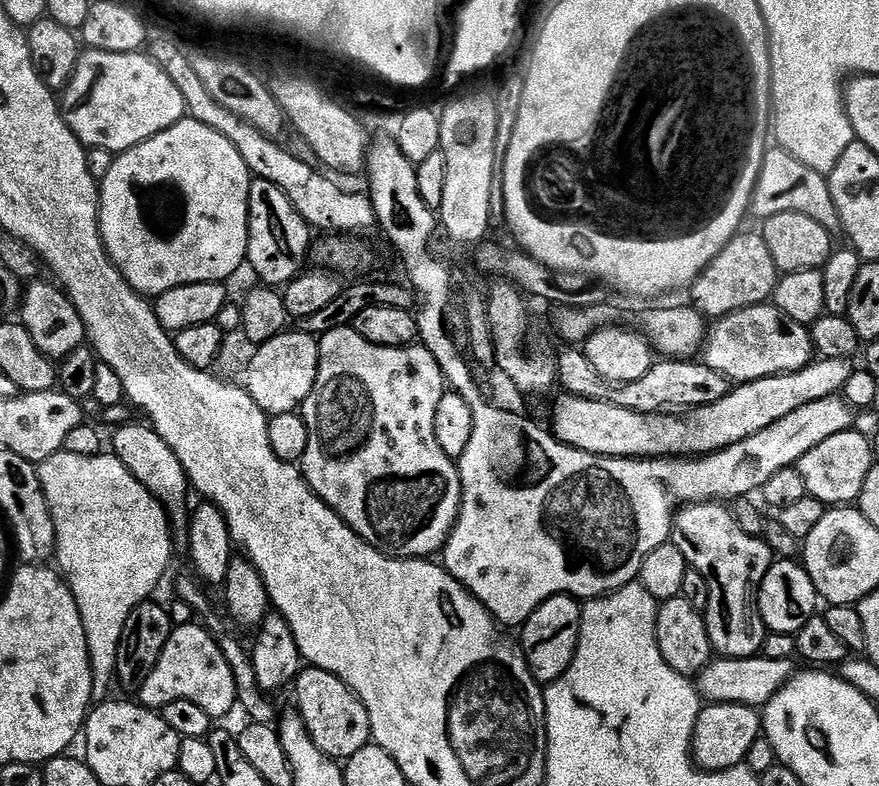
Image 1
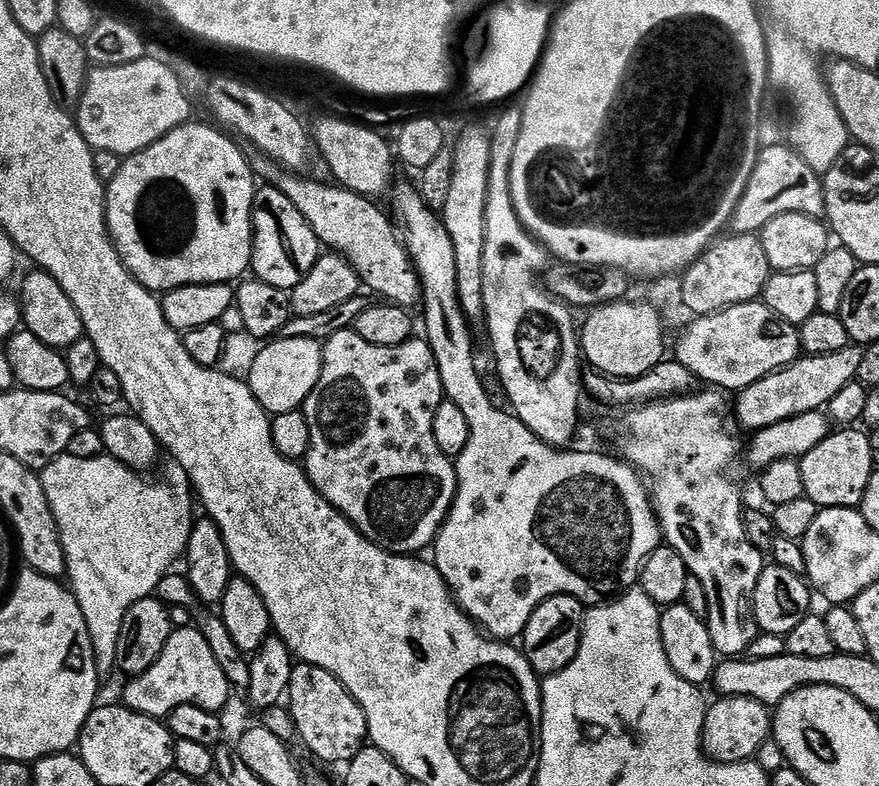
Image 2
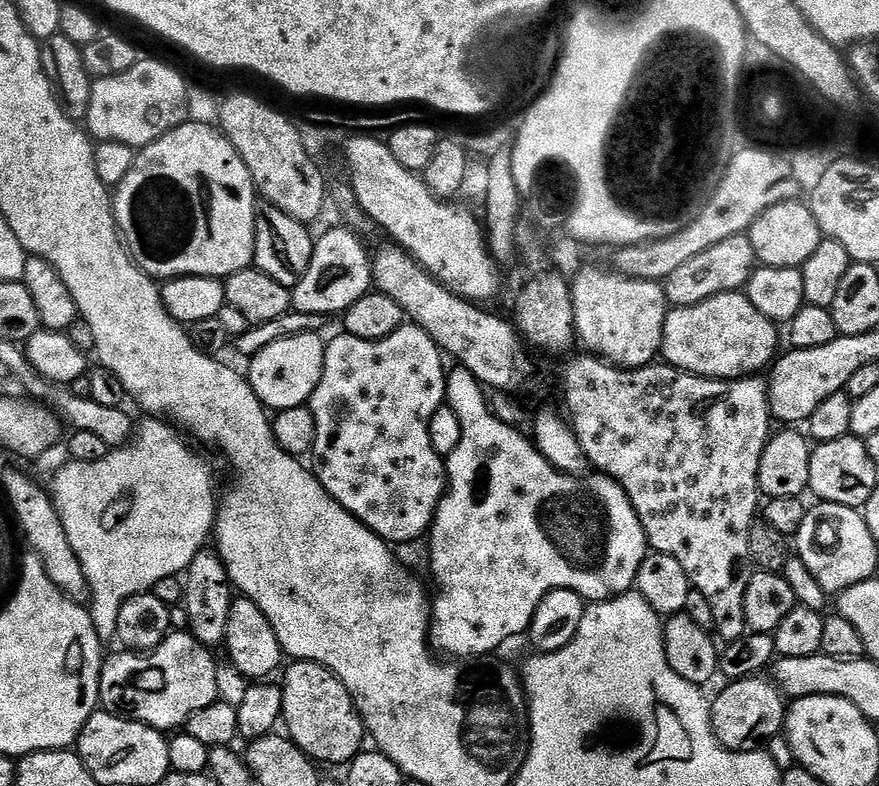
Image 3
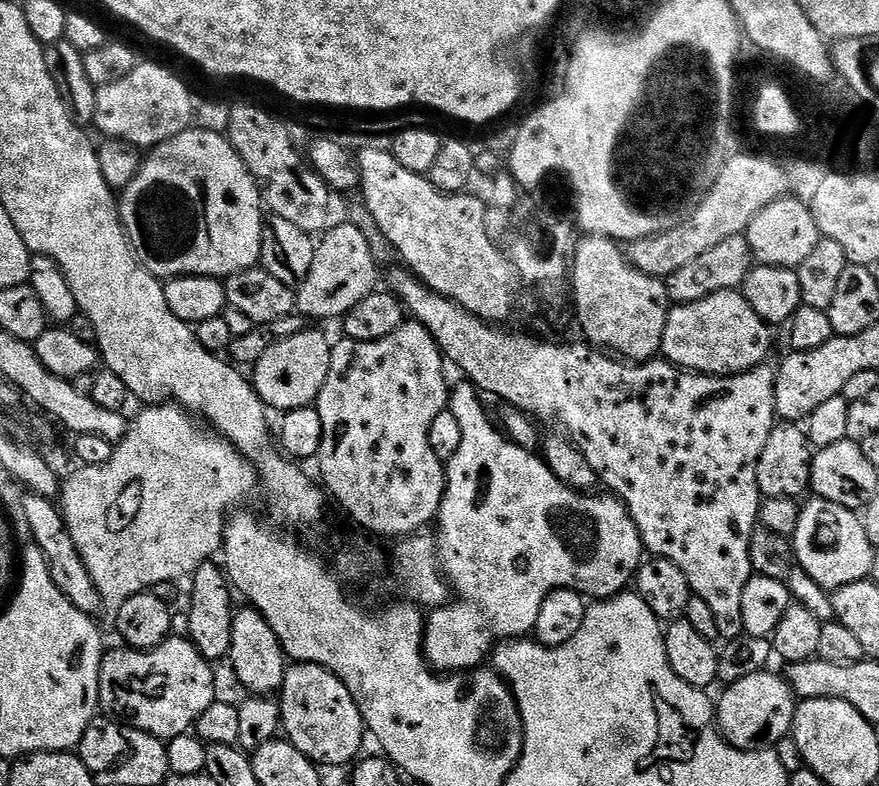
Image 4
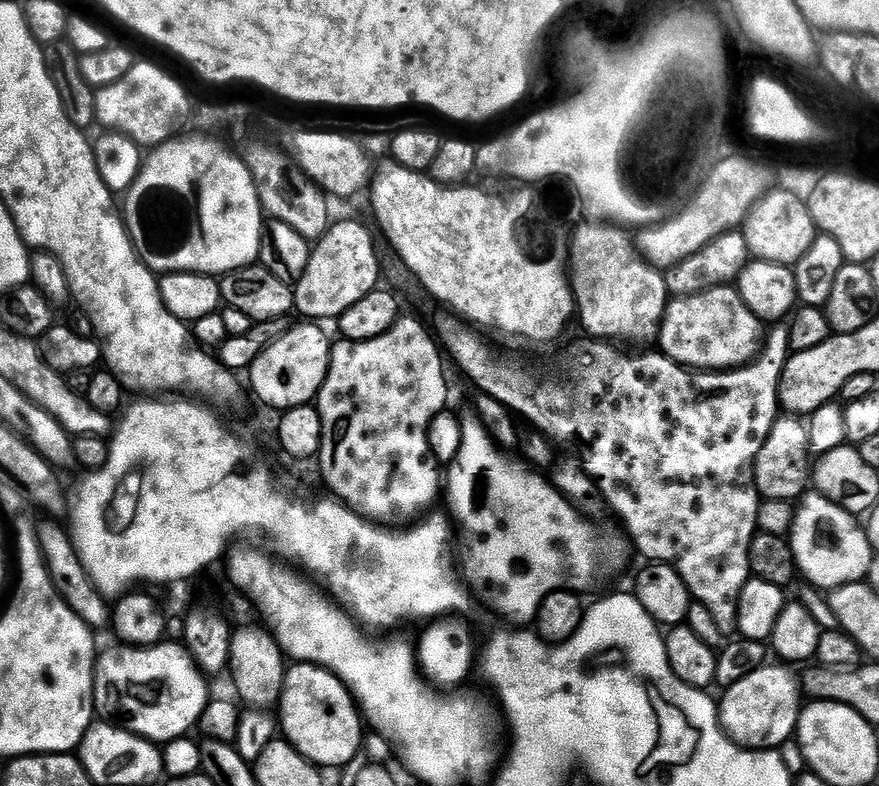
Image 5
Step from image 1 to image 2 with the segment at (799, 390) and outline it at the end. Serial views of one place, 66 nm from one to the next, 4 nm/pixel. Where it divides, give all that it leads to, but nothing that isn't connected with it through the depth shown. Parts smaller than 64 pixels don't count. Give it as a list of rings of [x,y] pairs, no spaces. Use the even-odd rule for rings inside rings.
[[[856,346],[838,350],[838,354],[801,355],[790,366],[754,382],[754,386],[739,393],[734,400],[734,416],[736,412],[737,418],[746,427],[759,430],[778,422],[786,422],[790,418],[798,418],[800,414],[827,409],[830,398],[834,398],[834,394],[838,394],[842,386],[856,379],[858,366],[862,366],[862,351]]]

